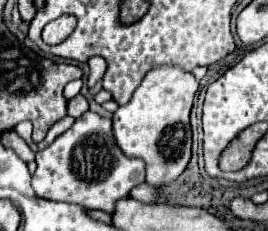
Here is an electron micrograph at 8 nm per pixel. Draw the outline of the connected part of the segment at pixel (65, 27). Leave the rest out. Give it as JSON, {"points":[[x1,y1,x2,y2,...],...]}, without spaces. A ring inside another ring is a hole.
{"points":[[61,16,61,18,46,24,41,36,48,45,57,45,63,42,73,30,75,30,75,18,73,16]]}

